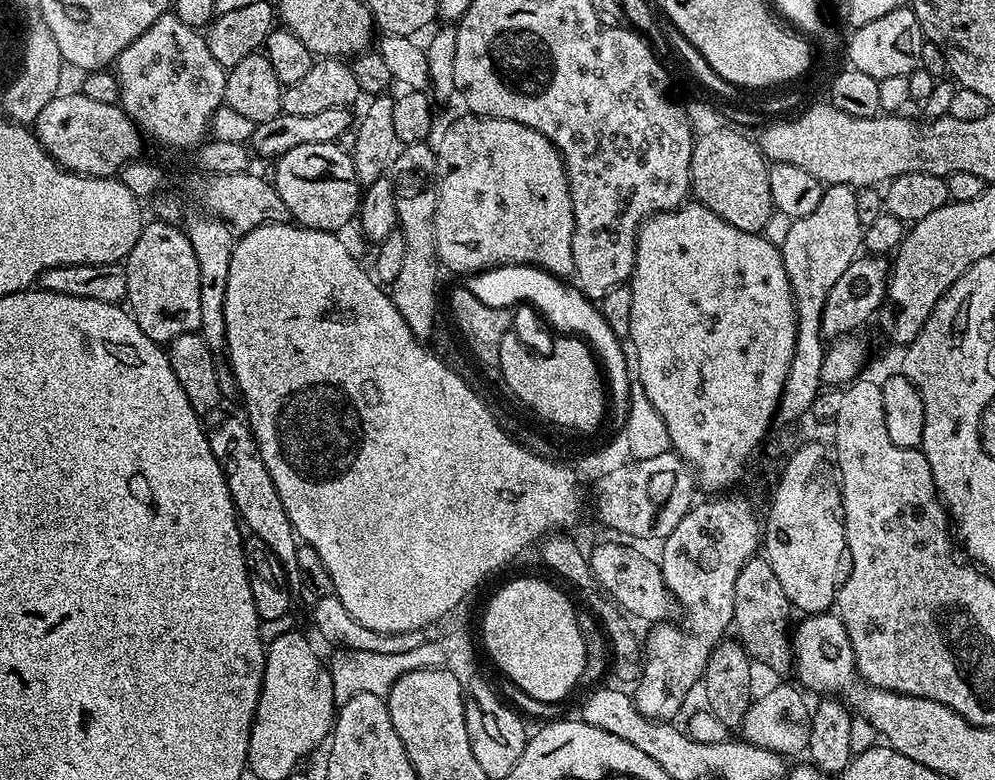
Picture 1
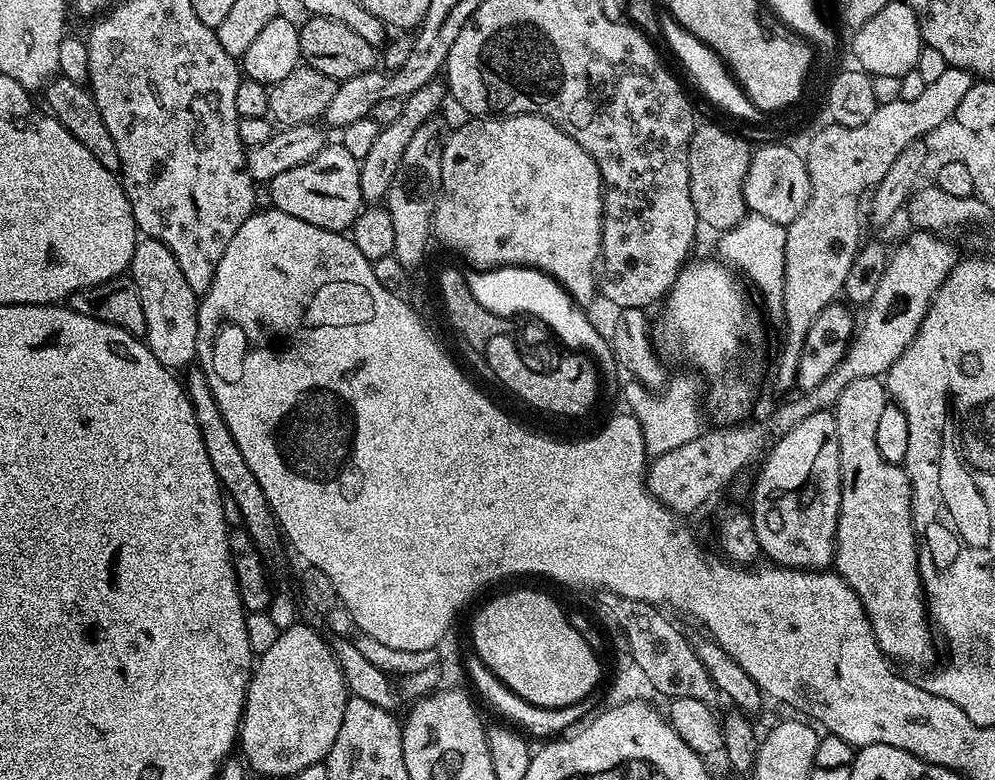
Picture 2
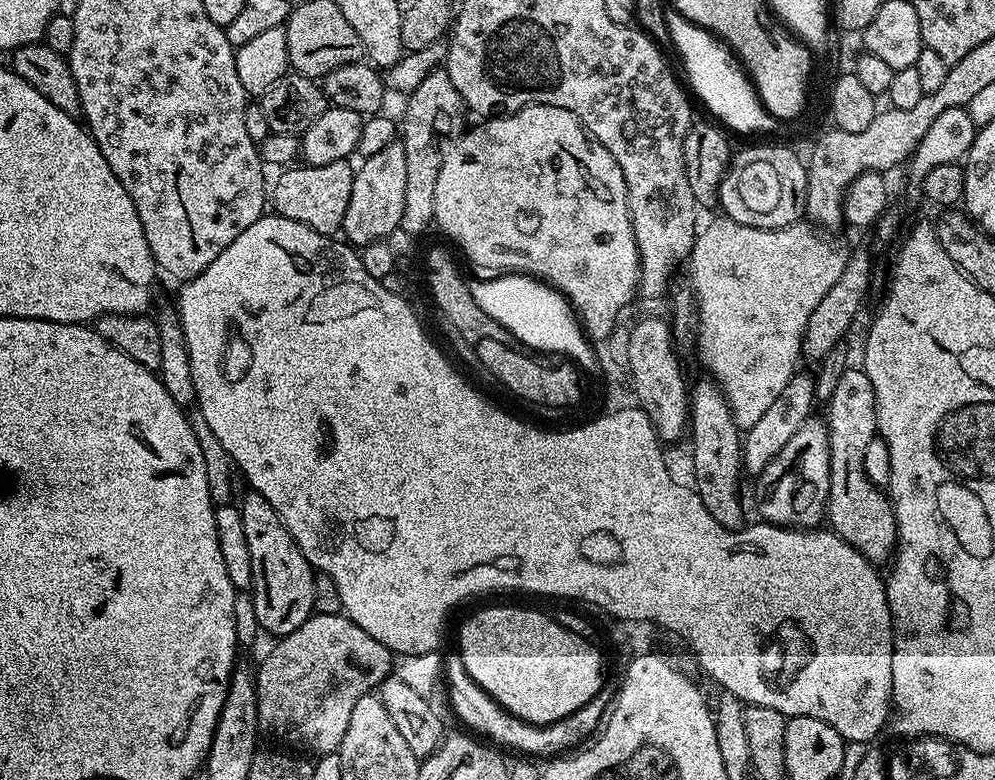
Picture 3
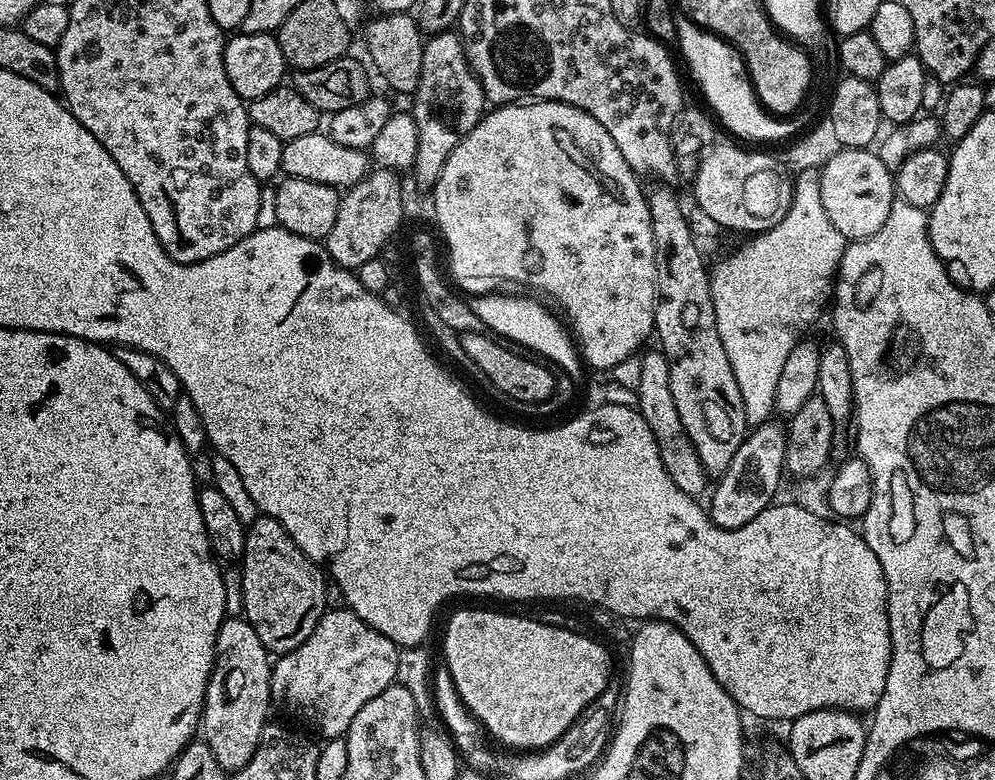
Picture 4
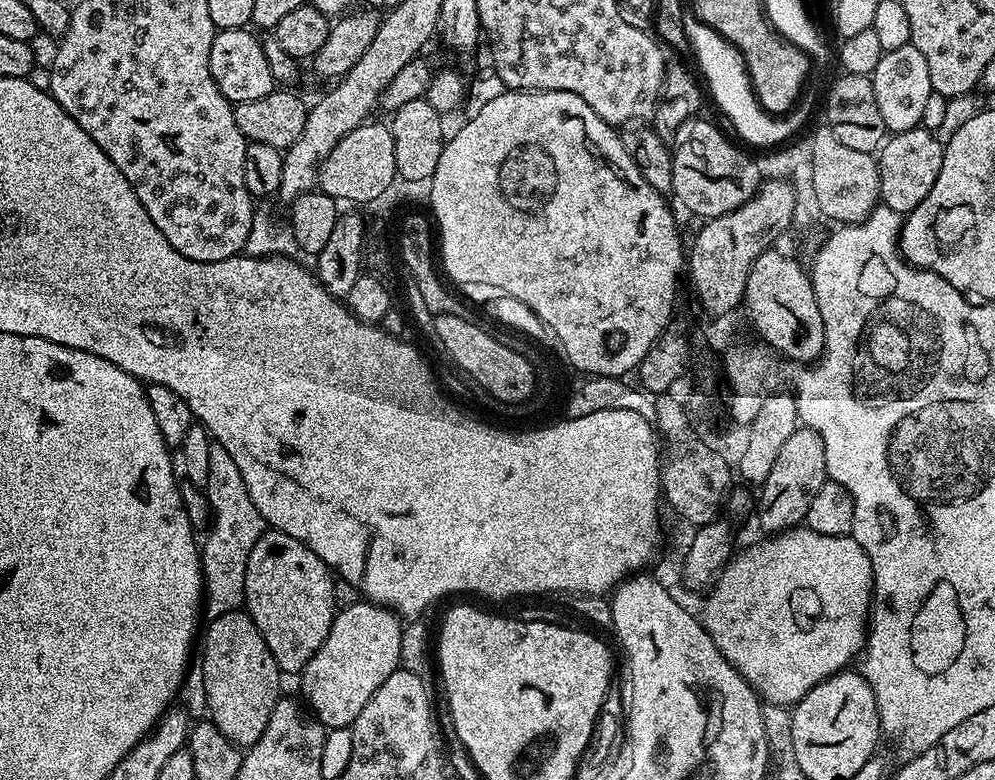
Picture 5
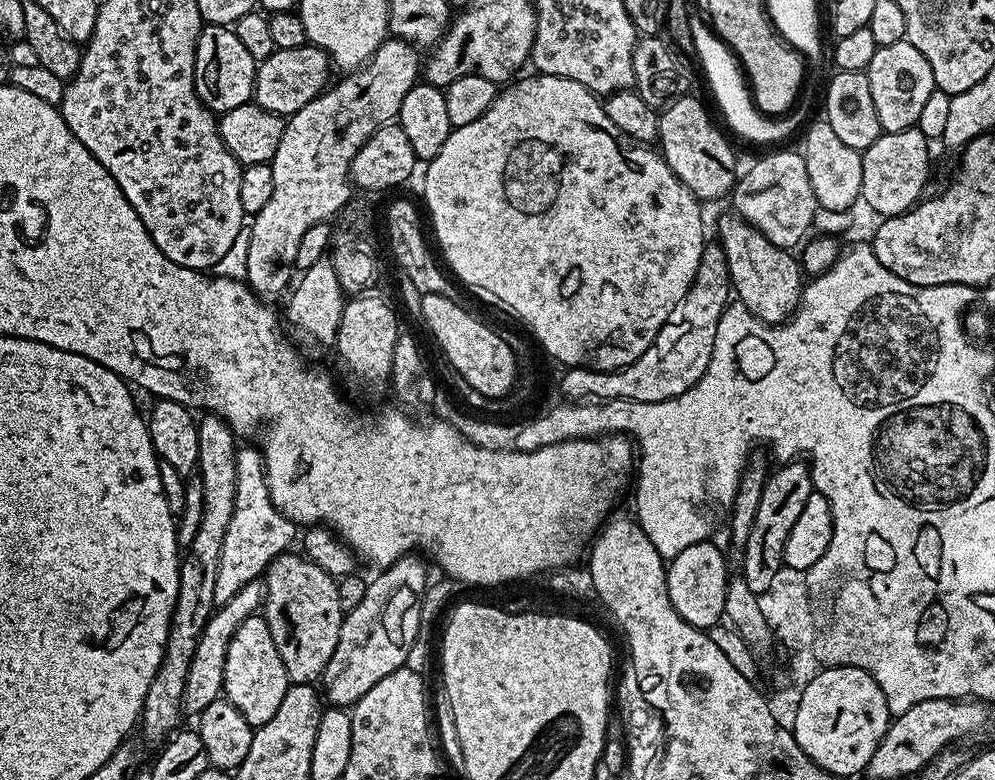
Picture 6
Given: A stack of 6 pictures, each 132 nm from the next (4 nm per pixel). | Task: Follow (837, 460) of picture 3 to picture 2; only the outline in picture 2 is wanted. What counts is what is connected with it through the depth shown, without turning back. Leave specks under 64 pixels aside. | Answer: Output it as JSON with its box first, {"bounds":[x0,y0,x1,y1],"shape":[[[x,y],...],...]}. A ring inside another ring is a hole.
{"bounds":[834,377,937,666],"shape":[[[866,377],[850,382],[834,407],[840,455],[840,513],[836,527],[834,568],[850,586],[850,590],[858,594],[868,615],[870,626],[874,630],[874,638],[889,661],[897,665],[932,666],[937,663],[937,637],[930,623],[924,587],[920,584],[920,553],[916,527],[912,521],[910,478],[901,465],[886,462],[886,458],[878,454],[878,442],[874,442],[878,421],[888,403],[890,397],[885,381],[881,377]]]}

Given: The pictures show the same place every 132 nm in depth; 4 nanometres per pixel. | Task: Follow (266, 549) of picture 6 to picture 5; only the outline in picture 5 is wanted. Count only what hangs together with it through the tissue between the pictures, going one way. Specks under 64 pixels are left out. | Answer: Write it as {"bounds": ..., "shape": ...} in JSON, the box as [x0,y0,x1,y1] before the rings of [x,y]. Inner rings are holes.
{"bounds":[200,442,268,620],"shape":[[[215,442],[210,448],[209,477],[205,492],[212,508],[212,523],[200,548],[205,593],[202,604],[205,617],[213,620],[222,614],[239,611],[243,607],[246,565],[250,551],[261,534],[267,531],[268,525],[251,501],[234,458],[227,453],[225,447]]]}

